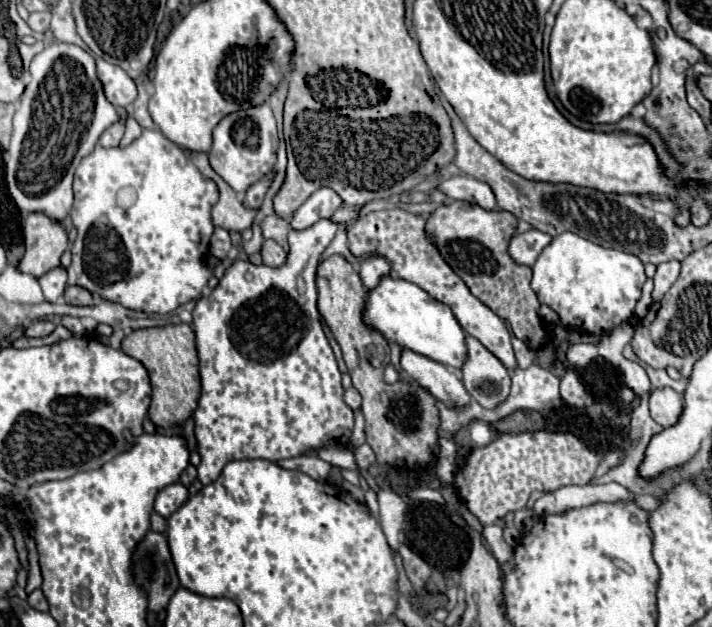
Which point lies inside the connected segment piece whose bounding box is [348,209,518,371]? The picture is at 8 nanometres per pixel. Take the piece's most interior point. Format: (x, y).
(399, 237)

